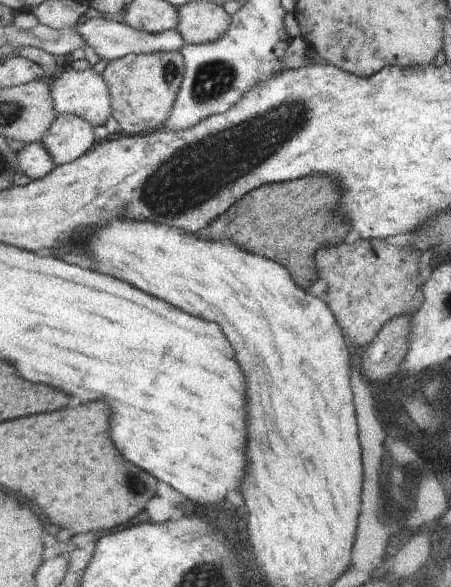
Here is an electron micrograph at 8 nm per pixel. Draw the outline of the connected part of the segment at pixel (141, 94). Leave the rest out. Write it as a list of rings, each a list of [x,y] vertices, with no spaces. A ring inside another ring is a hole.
[[[180,51],[128,54],[117,60],[106,61],[101,74],[110,89],[113,117],[119,123],[120,130],[131,135],[162,130],[172,117],[185,73],[186,64]]]

